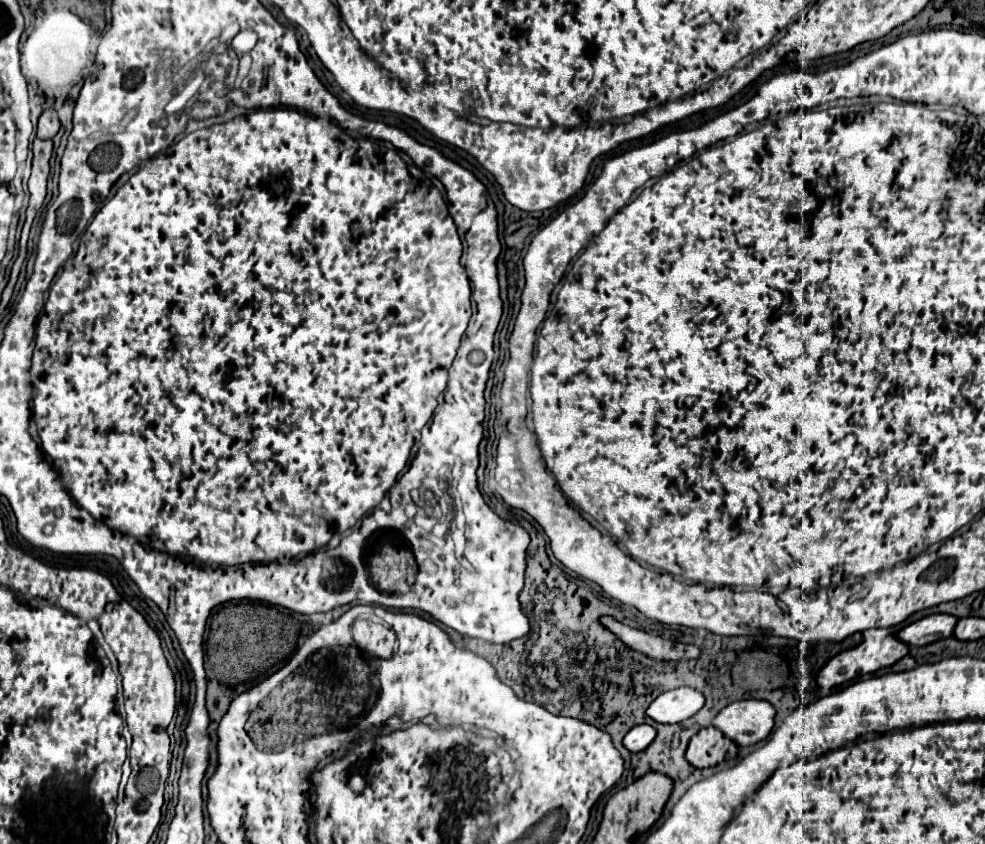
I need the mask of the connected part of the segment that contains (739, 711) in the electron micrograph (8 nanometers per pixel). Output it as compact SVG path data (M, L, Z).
M738 700L722 708L712 724L738 746L752 746L768 738L774 716L776 708L766 700Z

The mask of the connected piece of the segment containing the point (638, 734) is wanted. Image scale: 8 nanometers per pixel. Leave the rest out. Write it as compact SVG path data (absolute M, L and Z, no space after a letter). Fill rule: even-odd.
M638 724L638 726L634 726L634 728L626 734L624 746L626 746L630 752L640 752L640 750L644 750L654 738L656 738L654 726L650 726L650 724Z

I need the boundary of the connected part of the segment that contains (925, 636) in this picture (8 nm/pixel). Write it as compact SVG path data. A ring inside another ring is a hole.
M930 614L902 628L898 632L898 638L910 646L926 646L930 642L952 636L956 620L958 618L952 614Z

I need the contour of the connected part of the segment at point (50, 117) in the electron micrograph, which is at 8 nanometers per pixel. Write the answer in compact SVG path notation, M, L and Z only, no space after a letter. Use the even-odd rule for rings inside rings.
M46 110L42 112L40 116L40 122L38 122L38 130L36 130L36 136L40 140L48 140L48 138L54 138L60 130L60 120L58 120L58 114L54 110Z

